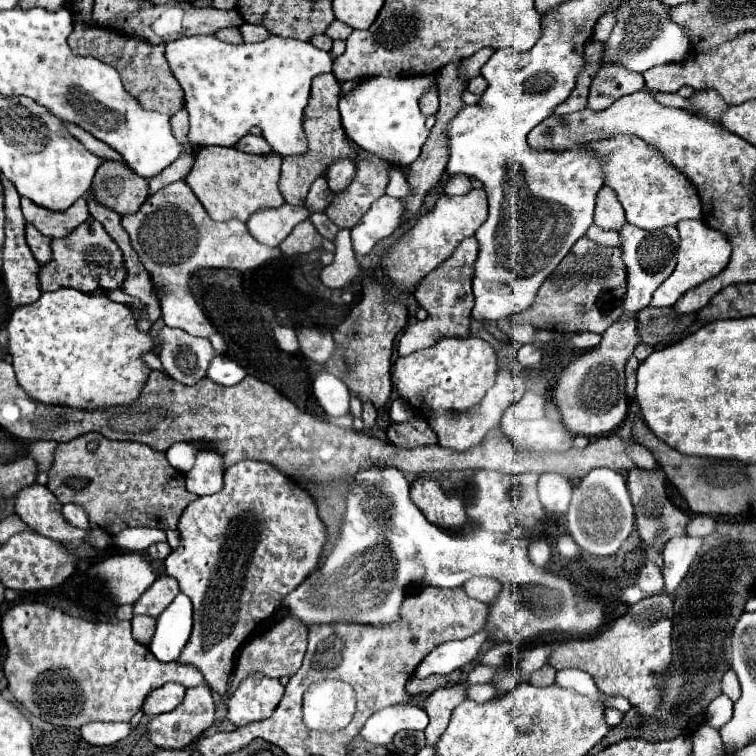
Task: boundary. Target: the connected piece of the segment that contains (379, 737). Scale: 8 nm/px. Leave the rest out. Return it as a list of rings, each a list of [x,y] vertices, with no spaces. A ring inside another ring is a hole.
[[[399,703],[387,709],[375,711],[361,729],[361,737],[373,745],[389,745],[395,733],[403,729],[417,729],[423,731],[429,723],[429,717],[423,709],[415,705]]]

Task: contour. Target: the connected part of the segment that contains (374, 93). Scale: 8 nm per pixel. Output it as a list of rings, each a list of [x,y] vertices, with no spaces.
[[[431,75],[411,79],[369,79],[369,97],[355,97],[353,109],[353,141],[365,151],[385,159],[395,167],[409,167],[421,153],[429,129],[425,127],[425,115],[419,111],[419,97],[431,85]]]

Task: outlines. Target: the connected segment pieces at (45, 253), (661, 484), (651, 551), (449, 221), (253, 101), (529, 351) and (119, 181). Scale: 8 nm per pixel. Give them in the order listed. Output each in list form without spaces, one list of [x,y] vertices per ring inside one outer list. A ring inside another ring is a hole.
[[[25,225],[25,239],[27,239],[27,245],[31,249],[31,253],[35,255],[35,261],[37,263],[47,263],[47,259],[51,257],[51,247],[49,247],[49,237],[41,235],[33,225]]]
[[[657,467],[655,471],[631,469],[629,475],[627,475],[627,489],[629,489],[631,501],[633,501],[633,507],[635,507],[635,525],[637,525],[637,531],[639,531],[645,545],[651,545],[661,529],[663,529],[661,537],[665,539],[663,543],[667,543],[671,537],[685,533],[685,525],[687,525],[689,515],[679,511],[667,499],[667,495],[665,495],[665,473],[661,471],[661,467]]]
[[[659,543],[655,547],[649,547],[647,549],[647,563],[645,567],[641,569],[639,573],[639,579],[637,579],[637,585],[647,591],[649,595],[655,595],[655,593],[661,593],[663,591],[663,575],[661,575],[661,569],[655,565],[655,557],[661,555],[661,549],[659,549]]]
[[[449,177],[445,185],[445,193],[437,201],[435,209],[419,217],[415,225],[409,229],[387,253],[383,259],[387,275],[397,283],[399,289],[415,289],[415,283],[423,279],[429,271],[433,271],[445,257],[451,255],[451,251],[469,235],[475,235],[475,231],[481,227],[481,223],[487,219],[487,193],[481,189],[471,191],[469,177]],[[461,195],[461,197],[451,197]],[[429,267],[429,271],[427,271]]]
[[[215,35],[211,37],[179,37],[165,45],[165,57],[177,81],[185,91],[185,109],[189,111],[189,143],[197,149],[197,141],[207,145],[233,147],[241,137],[249,133],[251,127],[259,125],[261,131],[273,131],[273,145],[281,143],[285,147],[289,141],[289,155],[305,151],[305,137],[301,129],[303,109],[309,99],[311,79],[319,73],[331,71],[333,57],[319,51],[309,41],[295,41],[283,37],[267,37],[263,43],[241,43],[229,45]]]
[[[521,345],[517,351],[517,359],[523,367],[535,367],[541,363],[541,349],[537,345]]]
[[[103,161],[95,173],[89,195],[119,215],[135,213],[149,197],[147,179],[135,175],[121,161]]]

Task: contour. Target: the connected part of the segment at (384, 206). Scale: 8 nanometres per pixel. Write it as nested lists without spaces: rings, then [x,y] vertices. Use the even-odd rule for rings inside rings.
[[[389,195],[379,197],[371,209],[361,217],[361,221],[353,227],[353,251],[357,257],[365,257],[371,249],[385,237],[389,237],[399,227],[399,215],[403,213],[403,205],[399,199]]]

